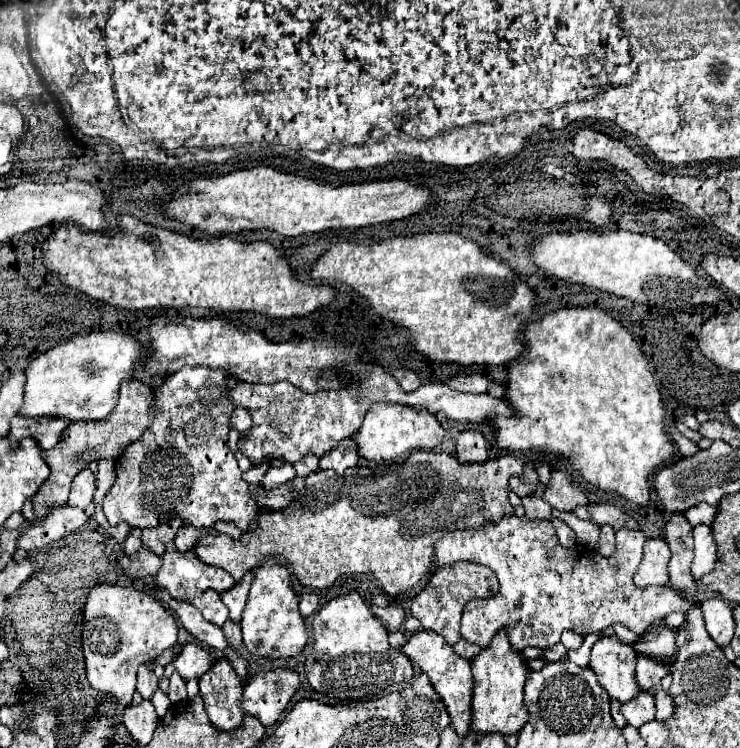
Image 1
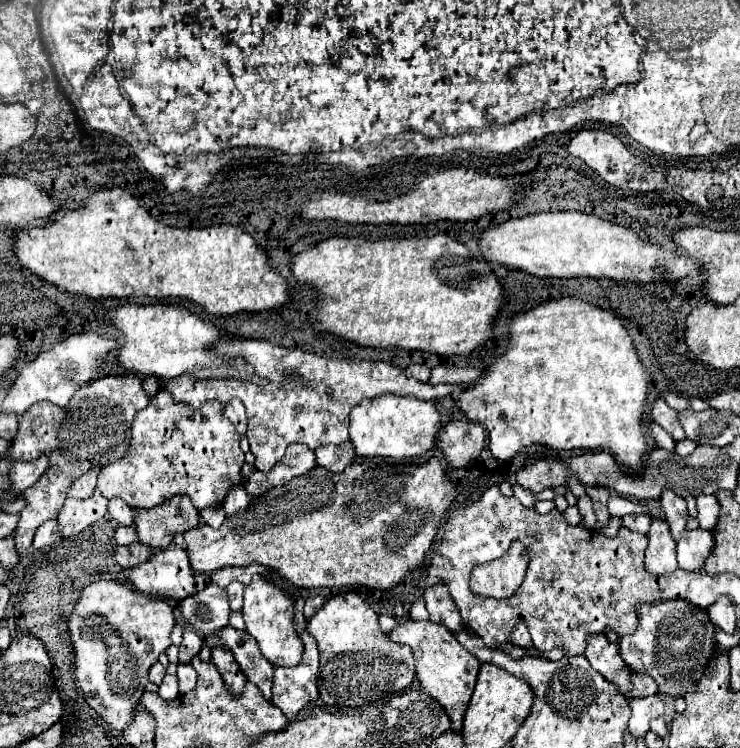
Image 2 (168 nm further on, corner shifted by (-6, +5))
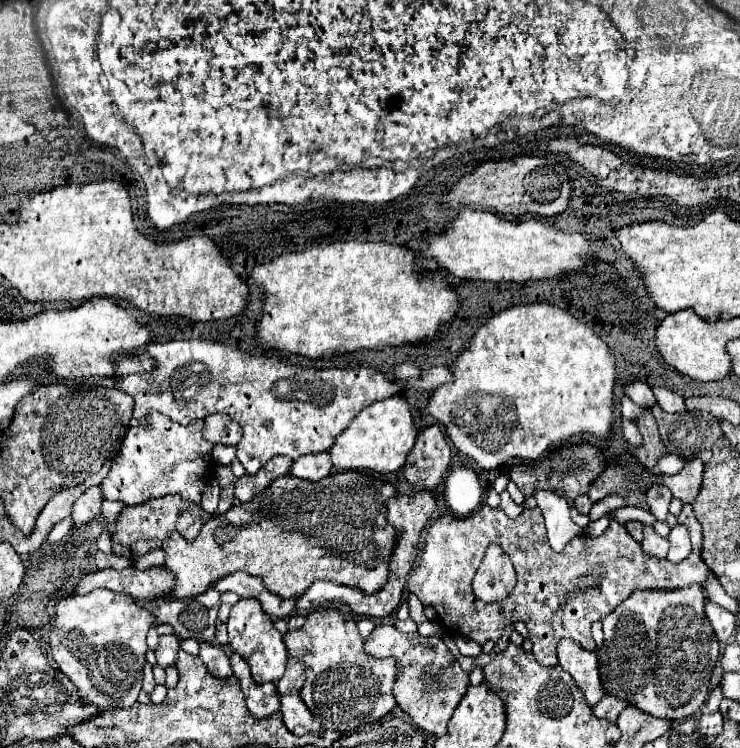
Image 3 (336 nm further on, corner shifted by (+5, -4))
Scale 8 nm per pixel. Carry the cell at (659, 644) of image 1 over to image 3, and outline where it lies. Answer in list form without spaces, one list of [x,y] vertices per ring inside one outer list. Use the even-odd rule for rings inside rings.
[[[696,585],[676,591],[636,591],[604,617],[604,645],[596,655],[606,693],[638,705],[654,717],[672,721],[694,715],[694,689],[708,689],[712,669],[720,657],[719,641],[704,612],[705,600],[704,590]]]

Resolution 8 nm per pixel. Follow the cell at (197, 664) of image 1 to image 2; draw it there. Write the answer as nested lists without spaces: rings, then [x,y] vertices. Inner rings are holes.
[[[185,630],[185,632],[183,632],[183,642],[181,642],[181,646],[179,646],[179,662],[189,664],[191,658],[199,654],[201,646],[203,646],[201,638],[199,638],[195,632]]]

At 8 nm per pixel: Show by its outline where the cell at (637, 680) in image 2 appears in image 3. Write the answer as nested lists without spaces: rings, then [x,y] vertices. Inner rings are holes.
[[[606,695],[606,697],[594,707],[594,713],[596,713],[596,717],[604,717],[604,719],[608,719],[608,721],[614,723],[626,705],[628,705],[626,701],[618,699],[618,697]]]

